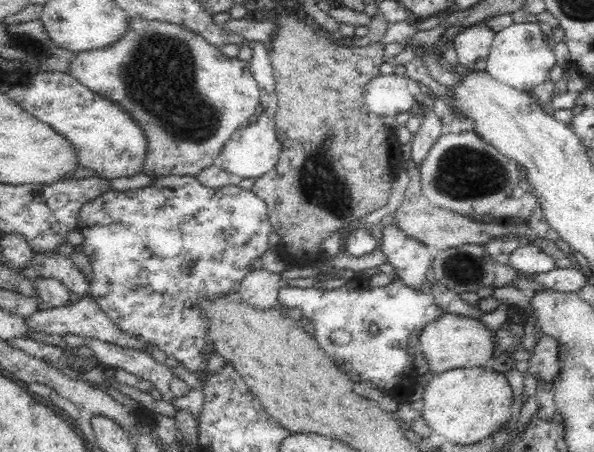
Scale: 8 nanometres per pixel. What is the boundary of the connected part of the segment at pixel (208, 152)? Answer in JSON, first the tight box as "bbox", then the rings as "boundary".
{"bbox":[69,17,260,178],"boundary":[[[130,17],[129,30],[111,46],[75,53],[69,73],[87,89],[123,107],[139,123],[147,137],[147,156],[141,172],[152,178],[171,174],[196,177],[213,164],[232,134],[248,125],[260,104],[260,89],[249,62],[223,55],[218,46],[200,34],[172,22]]]}

